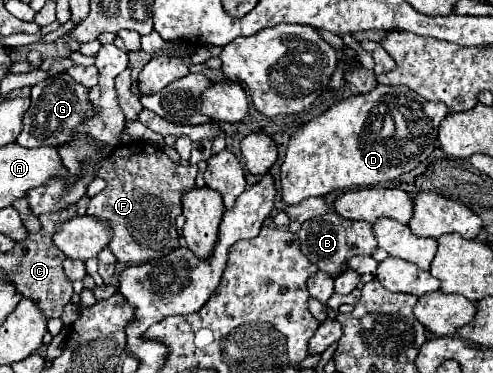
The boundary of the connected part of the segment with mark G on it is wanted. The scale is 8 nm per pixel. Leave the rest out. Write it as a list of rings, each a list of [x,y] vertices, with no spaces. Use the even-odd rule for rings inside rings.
[[[66,72],[58,76],[50,76],[38,82],[36,86],[32,86],[32,94],[30,94],[32,104],[30,104],[30,110],[26,110],[22,118],[24,128],[16,142],[26,148],[62,146],[66,142],[72,142],[76,126],[80,126],[80,122],[84,122],[86,118],[94,116],[94,108],[88,100],[88,92],[90,90],[86,86],[82,86],[80,82],[74,82],[74,78],[70,78],[70,74]]]

